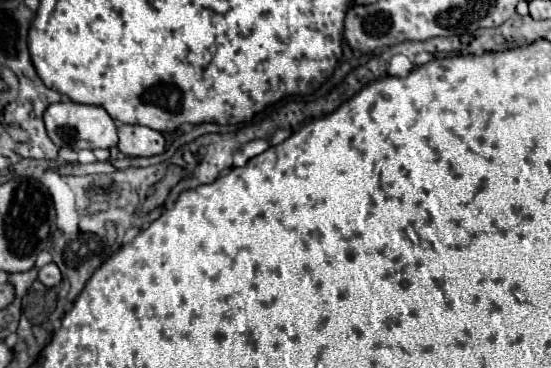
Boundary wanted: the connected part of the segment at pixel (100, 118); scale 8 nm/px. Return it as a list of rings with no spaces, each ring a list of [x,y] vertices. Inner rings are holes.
[[[55,103],[49,105],[45,111],[45,125],[51,141],[57,147],[71,147],[79,149],[111,149],[117,145],[117,127],[111,115],[97,105],[81,105],[81,103]]]

